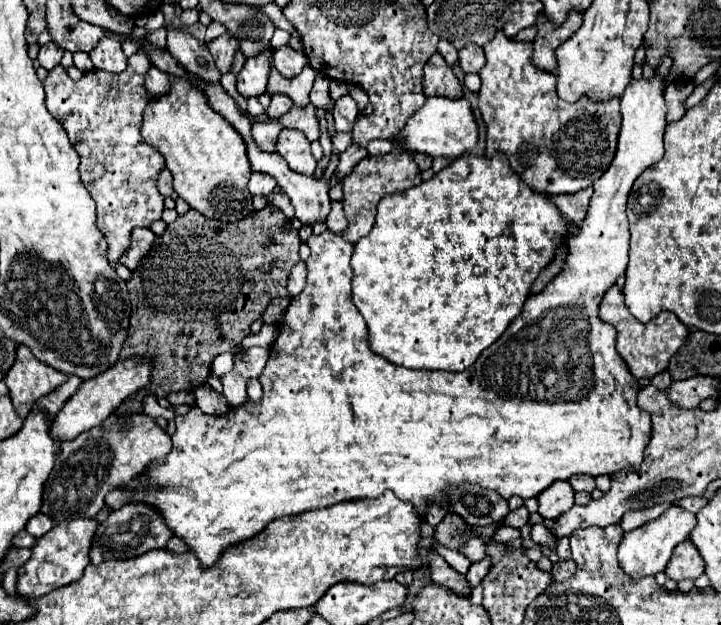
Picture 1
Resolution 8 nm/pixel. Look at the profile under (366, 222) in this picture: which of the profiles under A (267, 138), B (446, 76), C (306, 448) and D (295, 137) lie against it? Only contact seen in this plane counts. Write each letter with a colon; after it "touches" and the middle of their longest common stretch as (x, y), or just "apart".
A: apart
B: apart
C: touches (346, 239)
D: apart

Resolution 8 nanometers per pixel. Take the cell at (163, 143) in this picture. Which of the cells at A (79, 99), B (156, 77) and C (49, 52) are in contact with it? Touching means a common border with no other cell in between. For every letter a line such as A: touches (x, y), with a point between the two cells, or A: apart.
A: touches (145, 140)
B: touches (170, 87)
C: apart

